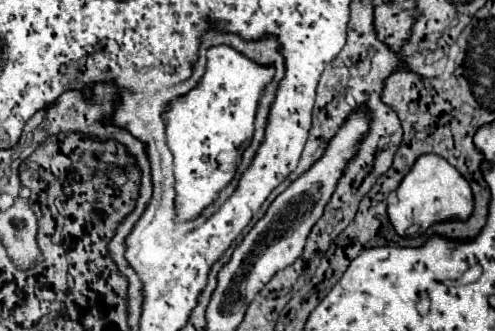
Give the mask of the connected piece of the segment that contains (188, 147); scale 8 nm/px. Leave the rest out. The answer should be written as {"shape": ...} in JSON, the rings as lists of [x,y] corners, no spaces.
{"shape":[[[226,44],[212,46],[206,58],[206,72],[196,88],[172,100],[166,114],[162,114],[166,144],[174,156],[174,206],[178,222],[200,216],[218,198],[222,188],[230,184],[242,162],[242,152],[252,142],[258,102],[266,84],[274,78],[274,66],[250,62],[250,58]]]}

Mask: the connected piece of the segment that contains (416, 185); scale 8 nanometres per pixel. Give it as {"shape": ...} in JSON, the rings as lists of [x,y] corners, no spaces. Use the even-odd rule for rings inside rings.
{"shape":[[[436,154],[420,156],[410,174],[400,182],[396,194],[398,202],[388,206],[388,216],[400,236],[414,236],[416,228],[428,228],[440,220],[466,220],[474,206],[468,182],[458,174],[454,166],[450,166],[444,158]]]}

